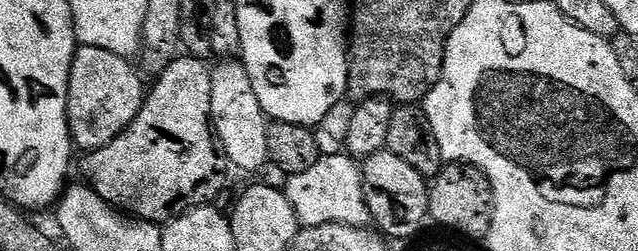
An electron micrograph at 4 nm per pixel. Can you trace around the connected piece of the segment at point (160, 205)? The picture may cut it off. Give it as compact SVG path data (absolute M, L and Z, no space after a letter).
M179 56L164 72L156 75L154 86L148 87L145 102L135 120L111 144L84 155L84 181L108 206L114 207L142 222L168 224L194 206L216 203L226 189L225 173L231 163L225 157L213 132L211 116L212 69L200 58Z

